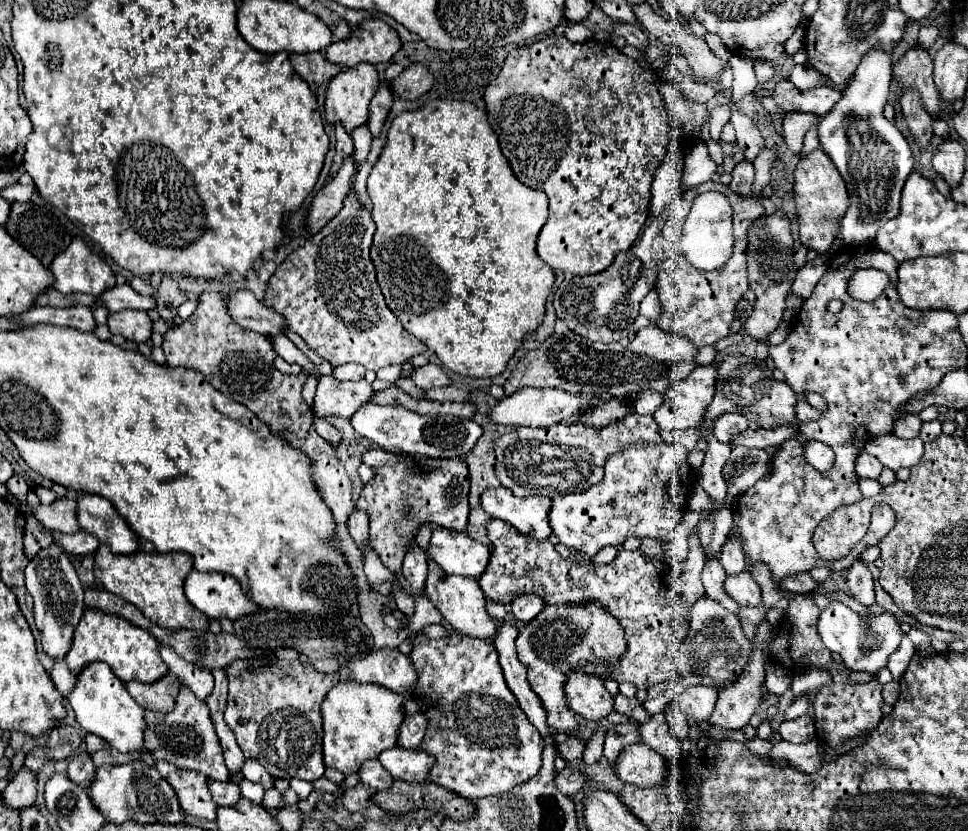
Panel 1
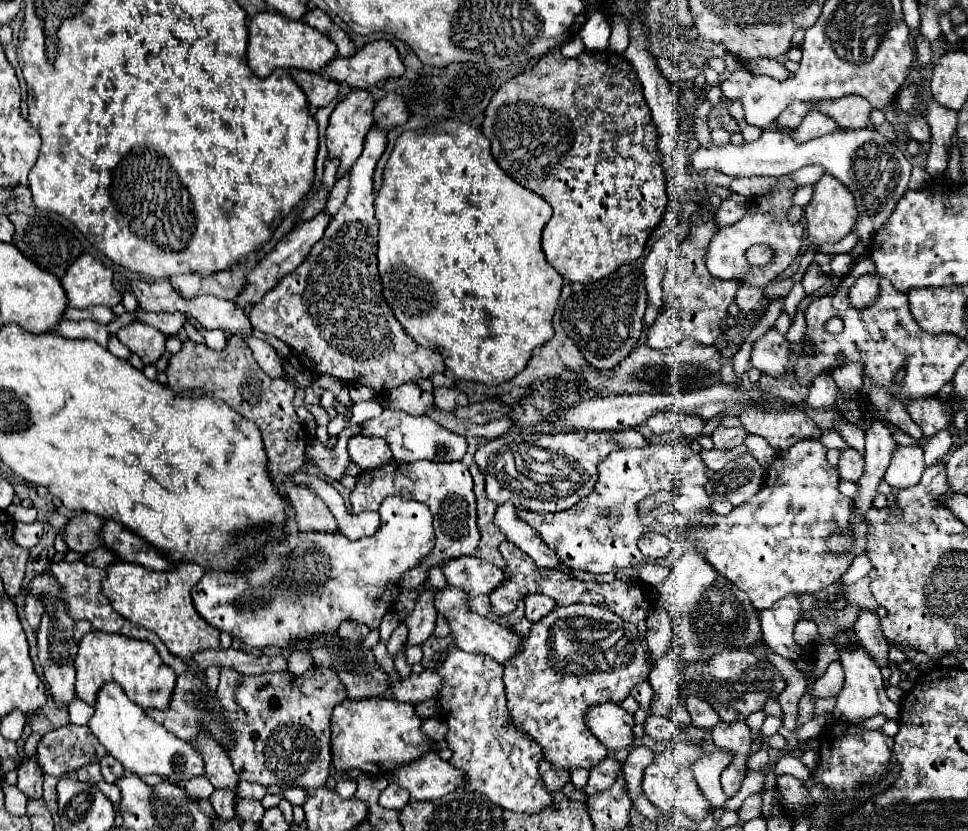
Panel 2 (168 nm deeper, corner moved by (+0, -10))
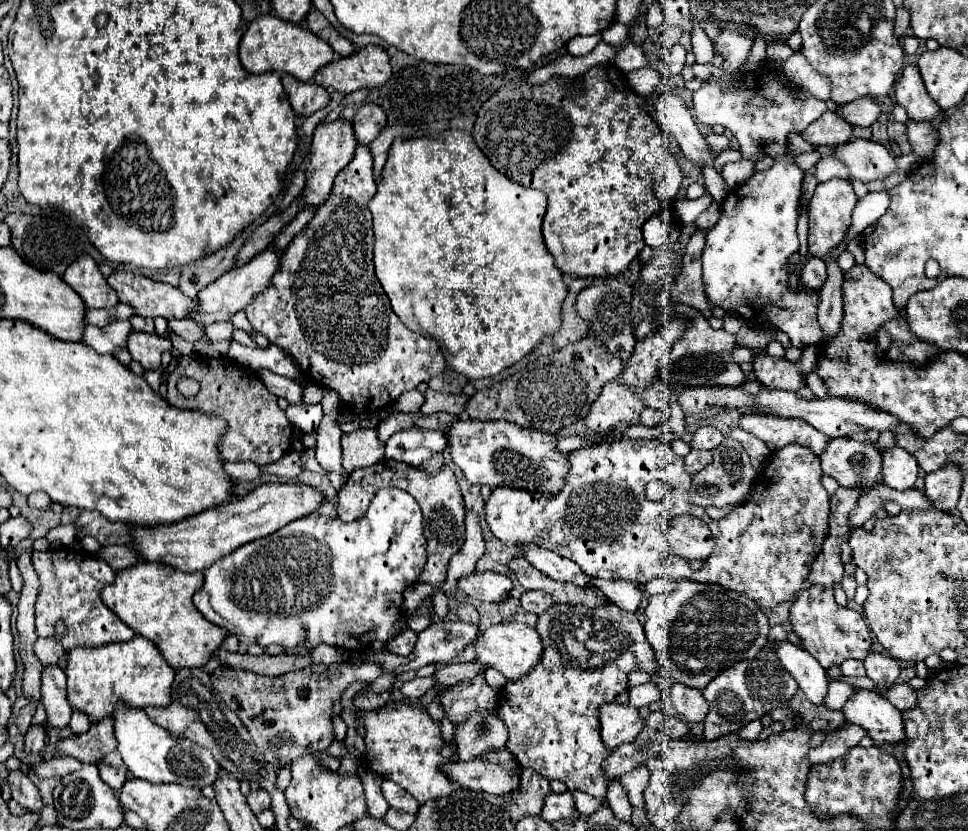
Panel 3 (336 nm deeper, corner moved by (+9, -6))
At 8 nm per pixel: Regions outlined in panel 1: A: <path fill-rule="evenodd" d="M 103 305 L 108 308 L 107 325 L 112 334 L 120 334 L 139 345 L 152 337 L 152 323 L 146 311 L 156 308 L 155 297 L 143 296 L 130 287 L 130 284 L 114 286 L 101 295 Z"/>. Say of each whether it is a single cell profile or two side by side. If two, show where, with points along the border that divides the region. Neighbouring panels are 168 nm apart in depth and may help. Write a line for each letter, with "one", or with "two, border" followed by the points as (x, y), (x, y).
A: two, border (145, 312), (142, 309), (126, 308), (111, 313)

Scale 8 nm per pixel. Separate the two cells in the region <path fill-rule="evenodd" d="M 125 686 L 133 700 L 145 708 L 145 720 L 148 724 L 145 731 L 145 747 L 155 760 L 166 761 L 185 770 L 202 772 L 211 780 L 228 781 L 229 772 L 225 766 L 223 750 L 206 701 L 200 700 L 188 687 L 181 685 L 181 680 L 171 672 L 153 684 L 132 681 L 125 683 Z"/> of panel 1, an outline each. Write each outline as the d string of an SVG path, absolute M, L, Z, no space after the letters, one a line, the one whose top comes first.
M168 672L153 684L132 681L125 683L125 686L133 700L145 708L145 711L167 713L174 708L180 693L181 680Z
M181 685L171 712L145 711L145 720L148 724L145 747L155 760L166 761L185 770L202 772L211 780L228 781L229 772L208 705L188 687Z

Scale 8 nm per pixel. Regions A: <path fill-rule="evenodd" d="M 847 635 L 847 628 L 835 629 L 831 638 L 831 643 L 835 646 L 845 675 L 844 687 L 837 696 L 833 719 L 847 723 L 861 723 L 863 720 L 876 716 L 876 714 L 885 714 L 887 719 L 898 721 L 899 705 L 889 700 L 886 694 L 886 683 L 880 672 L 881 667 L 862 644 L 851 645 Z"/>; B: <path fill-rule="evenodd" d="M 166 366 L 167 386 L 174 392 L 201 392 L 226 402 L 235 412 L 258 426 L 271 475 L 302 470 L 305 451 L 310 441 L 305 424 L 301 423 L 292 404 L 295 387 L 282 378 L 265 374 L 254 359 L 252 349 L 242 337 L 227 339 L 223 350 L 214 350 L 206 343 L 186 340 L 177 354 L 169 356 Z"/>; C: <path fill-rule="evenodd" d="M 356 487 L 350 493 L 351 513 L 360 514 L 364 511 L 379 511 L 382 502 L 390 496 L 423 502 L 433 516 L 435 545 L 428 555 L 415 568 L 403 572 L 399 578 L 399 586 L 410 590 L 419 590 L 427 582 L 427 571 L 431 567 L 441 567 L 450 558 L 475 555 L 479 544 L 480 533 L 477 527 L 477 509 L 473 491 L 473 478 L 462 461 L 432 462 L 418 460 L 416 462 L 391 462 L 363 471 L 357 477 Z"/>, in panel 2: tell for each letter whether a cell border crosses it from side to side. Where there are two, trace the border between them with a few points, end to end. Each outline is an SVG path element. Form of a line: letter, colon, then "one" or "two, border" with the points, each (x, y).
A: one
B: one
C: one

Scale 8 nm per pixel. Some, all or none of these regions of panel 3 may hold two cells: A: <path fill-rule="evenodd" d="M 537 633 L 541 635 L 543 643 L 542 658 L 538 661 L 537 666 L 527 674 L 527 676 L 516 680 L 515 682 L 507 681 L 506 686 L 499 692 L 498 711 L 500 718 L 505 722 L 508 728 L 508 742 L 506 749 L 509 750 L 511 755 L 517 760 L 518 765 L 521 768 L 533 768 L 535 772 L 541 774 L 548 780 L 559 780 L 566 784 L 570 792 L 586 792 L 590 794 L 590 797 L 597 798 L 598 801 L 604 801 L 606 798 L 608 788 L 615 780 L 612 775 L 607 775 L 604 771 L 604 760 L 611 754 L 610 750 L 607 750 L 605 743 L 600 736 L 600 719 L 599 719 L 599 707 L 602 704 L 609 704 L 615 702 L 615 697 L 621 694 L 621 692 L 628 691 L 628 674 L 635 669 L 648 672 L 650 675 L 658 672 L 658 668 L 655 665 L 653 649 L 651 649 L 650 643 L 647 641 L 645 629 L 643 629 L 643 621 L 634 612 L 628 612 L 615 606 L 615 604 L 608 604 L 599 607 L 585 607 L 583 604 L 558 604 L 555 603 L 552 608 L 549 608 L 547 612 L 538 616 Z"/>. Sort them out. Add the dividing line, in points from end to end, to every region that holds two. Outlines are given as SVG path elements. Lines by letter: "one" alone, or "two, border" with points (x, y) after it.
A: one

